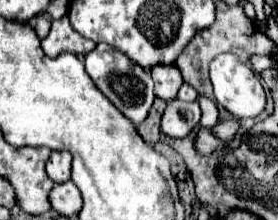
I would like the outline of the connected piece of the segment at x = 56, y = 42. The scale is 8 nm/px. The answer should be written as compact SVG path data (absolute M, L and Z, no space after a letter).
M67 16L53 20L51 32L41 40L41 48L49 58L59 56L61 52L73 52L73 54L85 56L89 50L93 50L93 46L95 46L95 42L83 38L81 34L77 34L71 28Z

